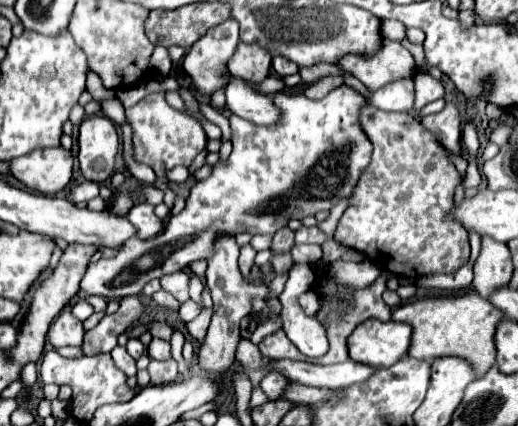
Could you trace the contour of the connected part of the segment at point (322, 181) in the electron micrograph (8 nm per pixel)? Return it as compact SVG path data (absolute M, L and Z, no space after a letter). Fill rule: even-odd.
M344 84L322 100L310 100L302 94L276 94L274 102L284 116L274 128L262 128L230 116L234 148L228 164L218 162L210 178L192 186L186 208L168 220L160 236L154 240L134 238L118 256L110 260L100 258L96 264L90 264L80 282L82 292L108 300L136 296L150 280L178 272L194 260L208 260L214 236L220 232L256 234L260 228L260 234L274 234L290 218L314 216L348 198L372 156L372 144L358 124L358 112L366 104L364 96ZM142 256L152 260L152 268L146 272L136 268L136 260Z

